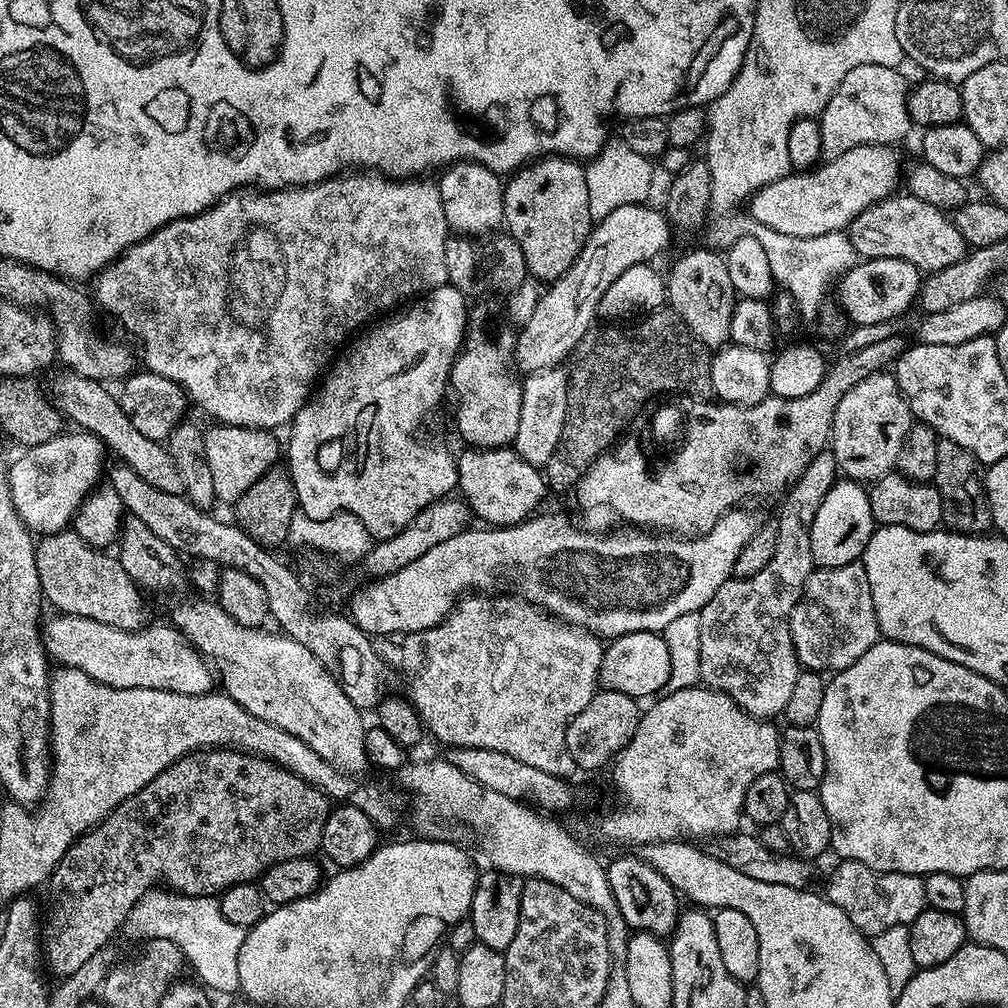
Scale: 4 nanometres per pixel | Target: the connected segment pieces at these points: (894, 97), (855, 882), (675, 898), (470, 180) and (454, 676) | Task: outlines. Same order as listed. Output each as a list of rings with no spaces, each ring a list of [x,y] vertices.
[[[854,66],[834,90],[818,117],[822,134],[822,153],[831,158],[854,146],[867,144],[895,145],[904,136],[906,125],[906,87],[904,76],[896,68],[886,66]]]
[[[840,860],[828,880],[826,899],[834,902],[859,932],[871,938],[890,930],[890,926],[912,924],[926,907],[924,903],[924,881],[921,877],[901,872],[875,872],[870,866],[853,860]]]
[[[639,855],[620,856],[613,864],[607,865],[610,890],[618,902],[618,910],[629,929],[638,932],[652,932],[661,938],[671,937],[682,911],[682,900],[676,891]]]
[[[472,160],[447,165],[438,177],[440,198],[444,201],[444,217],[453,233],[467,238],[484,236],[504,224],[504,187],[501,177],[486,166]]]
[[[468,594],[463,597],[449,612],[448,617],[441,624],[427,628],[421,632],[410,632],[403,637],[404,645],[400,648],[400,664],[404,667],[404,676],[408,679],[408,692],[410,703],[416,709],[420,723],[430,733],[433,732],[442,743],[452,748],[485,748],[498,750],[502,754],[510,754],[510,758],[518,758],[518,762],[526,762],[526,766],[534,766],[534,770],[546,770],[546,774],[572,778],[578,772],[574,758],[566,750],[566,730],[570,722],[586,706],[590,706],[590,698],[598,691],[599,667],[605,645],[601,637],[584,631],[583,628],[574,628],[565,624],[563,620],[549,618],[535,604],[529,604],[519,595],[513,596],[488,596],[492,594]]]

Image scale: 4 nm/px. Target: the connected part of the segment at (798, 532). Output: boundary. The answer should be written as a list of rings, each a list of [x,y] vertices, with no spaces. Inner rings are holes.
[[[831,451],[820,452],[808,463],[803,474],[796,479],[783,493],[780,504],[780,516],[776,520],[778,526],[778,546],[774,550],[774,558],[758,574],[749,580],[730,578],[706,602],[700,613],[700,678],[709,688],[728,693],[736,705],[749,712],[751,716],[776,718],[784,711],[786,702],[790,702],[790,694],[796,689],[796,679],[800,677],[802,665],[796,659],[796,651],[792,646],[790,634],[790,618],[796,603],[800,601],[802,590],[806,586],[806,578],[814,571],[812,551],[810,550],[810,530],[814,522],[814,514],[818,506],[822,506],[822,498],[838,479],[836,457]]]

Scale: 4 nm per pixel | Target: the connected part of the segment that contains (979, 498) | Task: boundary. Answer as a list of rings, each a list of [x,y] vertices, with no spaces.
[[[940,438],[934,445],[937,448],[937,464],[933,466],[931,483],[941,496],[943,527],[958,532],[961,536],[987,533],[993,527],[992,515],[988,509],[988,497],[976,457],[971,456],[962,446],[958,446],[958,442]]]

